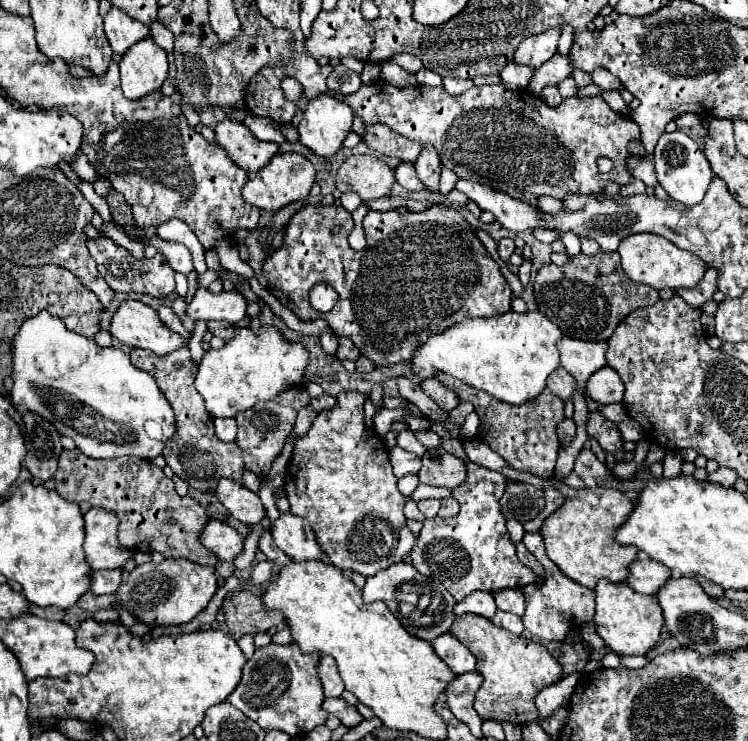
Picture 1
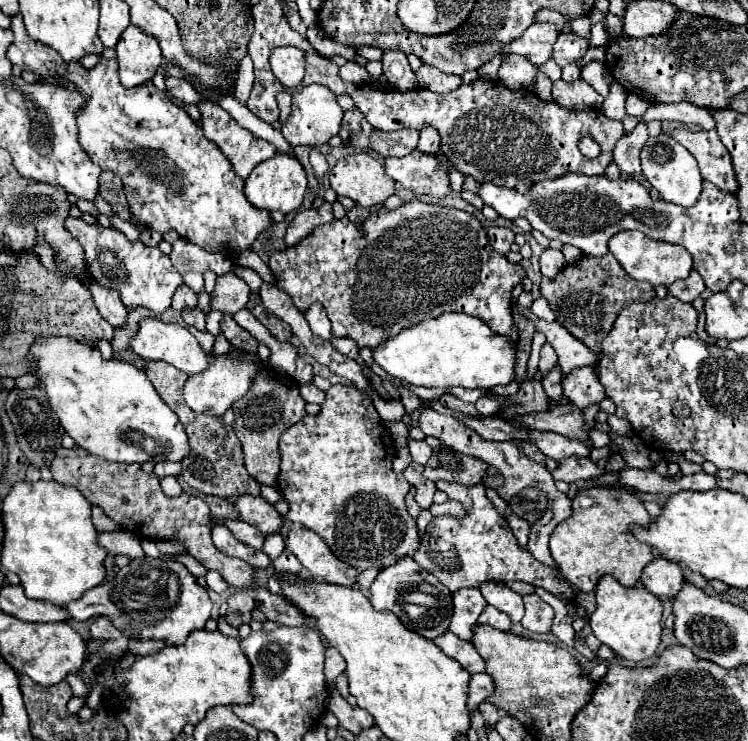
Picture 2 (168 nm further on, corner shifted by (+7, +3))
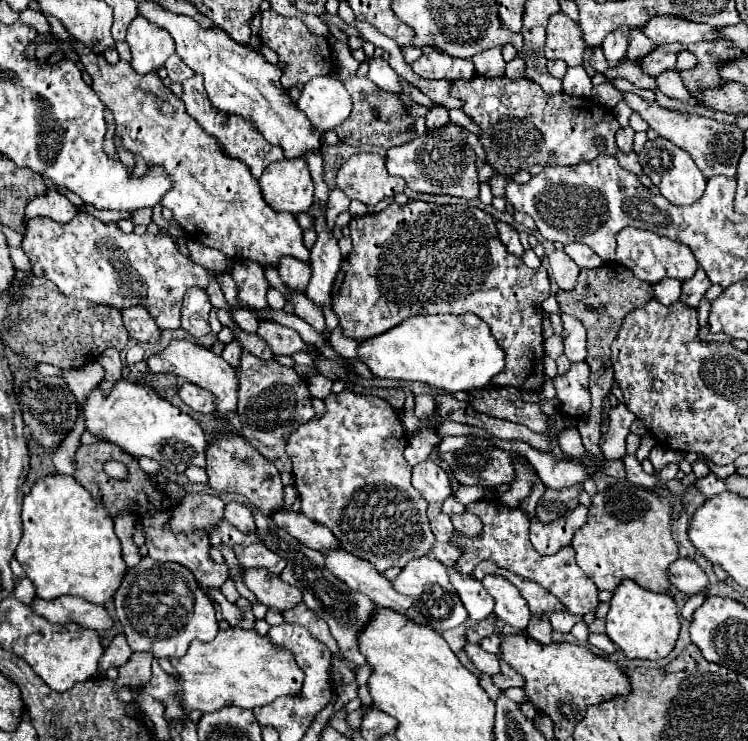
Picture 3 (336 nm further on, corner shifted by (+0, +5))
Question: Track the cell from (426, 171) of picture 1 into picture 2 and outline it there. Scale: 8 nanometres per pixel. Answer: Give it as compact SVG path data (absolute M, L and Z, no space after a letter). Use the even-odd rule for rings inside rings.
M432 126L420 130L418 150L426 152L426 154L440 154L440 134L438 134L438 130L432 130Z

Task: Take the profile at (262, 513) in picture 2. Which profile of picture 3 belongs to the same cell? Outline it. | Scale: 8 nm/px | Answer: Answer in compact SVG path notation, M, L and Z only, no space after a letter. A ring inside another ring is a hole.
M281 508L271 514L271 520L277 528L289 532L293 538L297 538L299 542L303 542L309 548L329 550L329 548L337 546L335 536L327 528L323 528L321 524L315 524L313 520L309 520L301 512Z

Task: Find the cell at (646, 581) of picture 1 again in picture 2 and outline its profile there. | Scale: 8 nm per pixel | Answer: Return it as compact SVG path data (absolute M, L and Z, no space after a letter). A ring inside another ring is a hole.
M656 558L642 572L642 584L658 598L676 596L684 582L686 580L682 574L682 566L676 562L668 562L666 558Z

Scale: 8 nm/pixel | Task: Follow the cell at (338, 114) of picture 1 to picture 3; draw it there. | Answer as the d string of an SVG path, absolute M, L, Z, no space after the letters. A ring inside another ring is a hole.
M321 76L303 86L297 108L305 112L313 128L323 134L327 130L335 130L349 118L351 96L341 80L333 76Z

